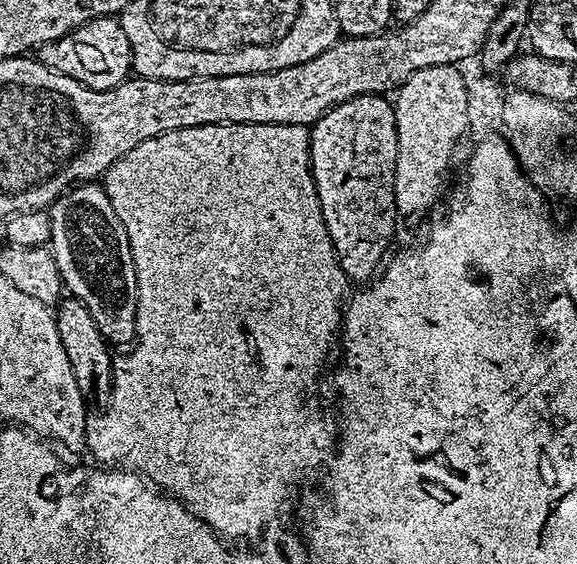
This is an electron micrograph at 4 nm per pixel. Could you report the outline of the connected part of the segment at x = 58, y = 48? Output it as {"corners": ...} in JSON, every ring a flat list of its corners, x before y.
{"corners":[[115,17,88,19,81,26,72,27,68,35,60,35,51,43,38,44,37,51,40,63,81,81,95,91,116,87,132,74,131,42,129,37,125,37,122,22]]}

